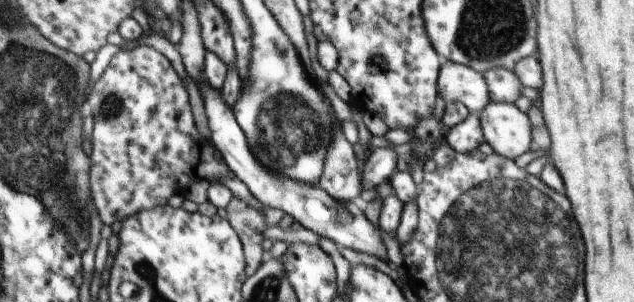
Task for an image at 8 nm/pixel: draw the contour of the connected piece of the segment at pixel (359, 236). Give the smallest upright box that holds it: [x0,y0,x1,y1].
[200,83,390,264]

